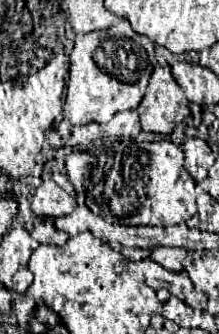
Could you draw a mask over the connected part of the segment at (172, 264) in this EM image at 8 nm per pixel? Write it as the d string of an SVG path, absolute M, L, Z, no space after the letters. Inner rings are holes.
M157 248L151 254L151 258L155 262L165 266L165 270L173 270L173 272L181 272L183 270L185 256L187 256L187 252L181 250L181 248Z

